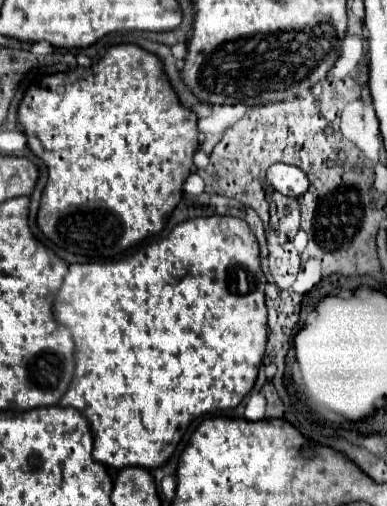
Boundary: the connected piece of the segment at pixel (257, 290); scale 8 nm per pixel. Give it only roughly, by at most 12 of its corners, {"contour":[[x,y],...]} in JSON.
{"contour":[[236,217],[72,264],[60,405],[106,467],[236,407],[266,277]]}

